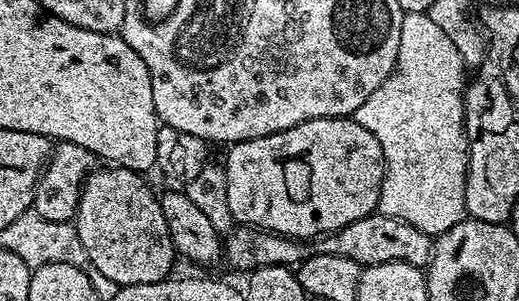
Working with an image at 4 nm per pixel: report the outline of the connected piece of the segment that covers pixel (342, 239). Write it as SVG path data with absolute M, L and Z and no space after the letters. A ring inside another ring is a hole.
M373 214L358 218L358 222L350 222L350 226L342 230L319 237L315 241L315 251L319 254L334 254L338 258L350 258L361 266L382 262L406 262L423 269L432 254L433 243L433 237L398 218Z

